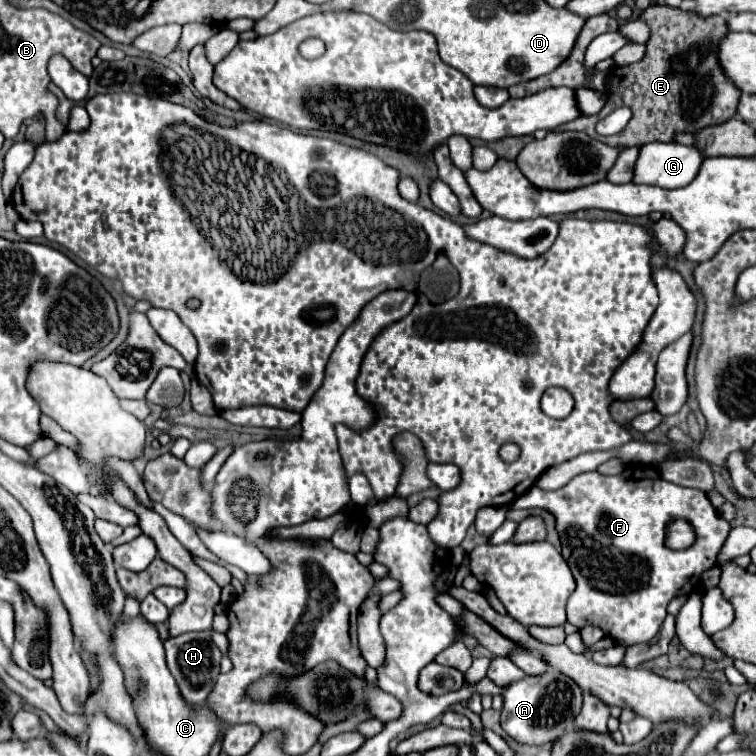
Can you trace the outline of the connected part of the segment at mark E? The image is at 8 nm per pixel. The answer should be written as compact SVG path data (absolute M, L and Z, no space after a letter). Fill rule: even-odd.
M666 5L648 7L642 13L642 19L650 27L646 57L640 63L614 67L610 71L610 99L598 115L578 117L578 121L564 123L556 131L584 131L592 139L604 141L612 147L642 147L652 141L674 141L678 131L696 133L712 125L712 117L714 125L718 125L736 115L740 89L726 77L718 59L720 41L730 33L726 19L722 15L702 17L692 9L682 11ZM622 105L628 105L634 113L626 129L612 137L598 135L596 121L604 119Z

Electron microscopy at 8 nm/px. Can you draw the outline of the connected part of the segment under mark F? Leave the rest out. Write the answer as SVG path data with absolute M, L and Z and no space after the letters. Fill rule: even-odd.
M628 465L624 473L616 477L604 477L598 471L582 473L556 491L542 491L538 487L532 487L524 495L520 495L512 507L546 509L556 519L562 557L566 559L576 579L576 589L566 605L568 623L576 625L578 629L596 625L604 629L610 639L620 641L624 647L636 645L640 641L650 641L658 633L666 617L668 603L680 593L694 591L688 589L694 583L698 589L700 575L706 569L714 567L718 551L722 549L730 533L730 523L718 515L706 493L702 493L700 489L686 489L674 483L666 483L654 467L644 465ZM678 517L688 519L694 525L696 543L682 551L668 551L668 547L664 545L664 527L670 519Z

